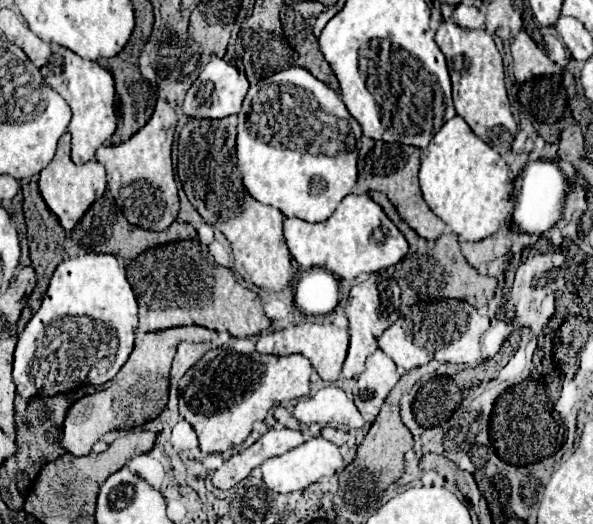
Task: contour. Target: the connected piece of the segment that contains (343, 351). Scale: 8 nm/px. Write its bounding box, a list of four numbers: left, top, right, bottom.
[256,286,350,382]

